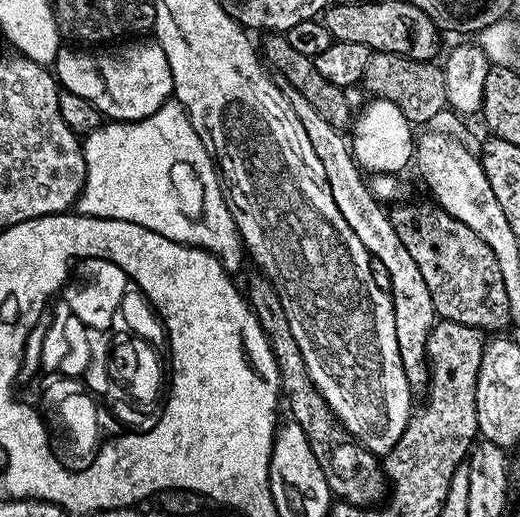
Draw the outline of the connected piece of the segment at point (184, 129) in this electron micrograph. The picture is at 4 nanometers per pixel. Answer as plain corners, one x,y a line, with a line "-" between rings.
175,100
164,102
150,116
146,116
137,122
109,121
93,130
83,139
82,151
84,154
84,187
80,190
80,197
76,199
74,206
79,213
89,214
91,218
113,218
114,220
126,220
134,224
142,224
142,228
150,228
150,232
158,232
158,236
166,236
175,242
185,242
187,246
198,246
202,250
214,255
224,265
225,270
235,272
240,266
240,261
246,258
246,251
240,240
240,234
232,219
232,213
228,211
228,200
222,189
222,183
218,177
218,171
214,165
214,159
209,147
194,132
188,115
184,113
183,106

